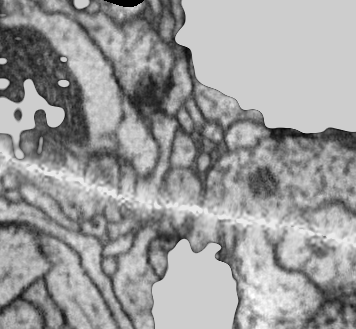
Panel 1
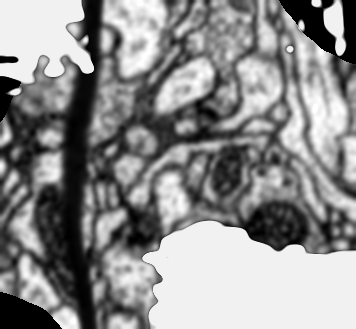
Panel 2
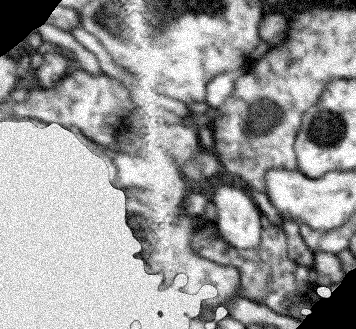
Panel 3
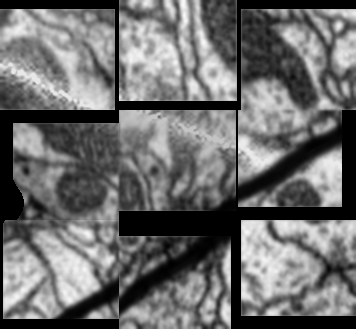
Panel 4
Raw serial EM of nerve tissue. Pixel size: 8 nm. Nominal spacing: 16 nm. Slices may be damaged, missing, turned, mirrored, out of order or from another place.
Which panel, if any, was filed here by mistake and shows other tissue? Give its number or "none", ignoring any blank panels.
none

